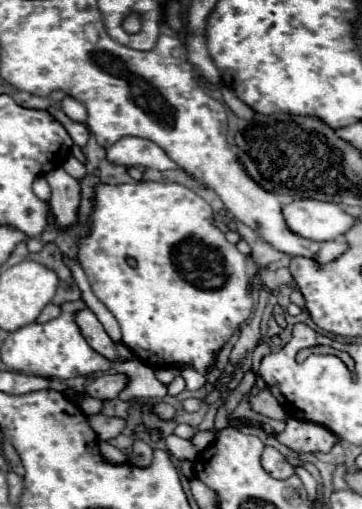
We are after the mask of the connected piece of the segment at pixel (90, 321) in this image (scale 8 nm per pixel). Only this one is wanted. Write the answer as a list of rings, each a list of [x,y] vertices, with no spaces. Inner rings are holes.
[[[81,310],[77,314],[77,324],[79,324],[81,332],[85,334],[85,338],[89,340],[91,348],[97,350],[99,354],[103,354],[105,358],[109,358],[109,360],[133,358],[133,354],[123,344],[113,344],[113,340],[107,336],[101,322],[97,320],[97,316],[91,310]]]

